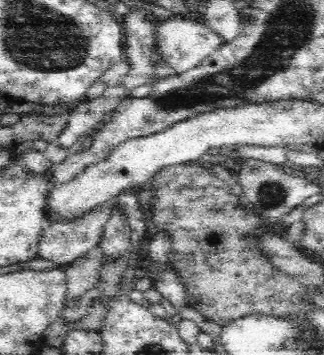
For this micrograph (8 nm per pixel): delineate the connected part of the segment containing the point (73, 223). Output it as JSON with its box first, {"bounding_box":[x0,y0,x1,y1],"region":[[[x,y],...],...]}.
{"bounding_box":[39,188,117,263],"region":[[[51,188],[47,189],[44,194],[45,202],[45,228],[42,232],[42,237],[39,243],[39,257],[50,260],[54,263],[70,263],[82,256],[85,256],[89,250],[93,250],[95,246],[98,246],[103,228],[111,216],[111,204],[117,202],[115,198],[109,200],[106,204],[97,206],[89,212],[85,212],[83,216],[79,218],[69,218],[69,220],[62,220],[61,218],[50,218],[50,202],[49,194]]]}

